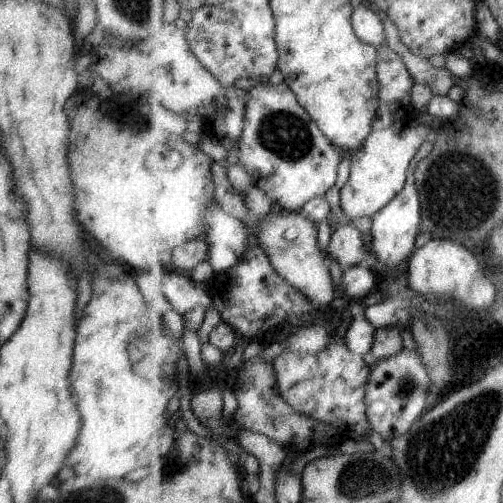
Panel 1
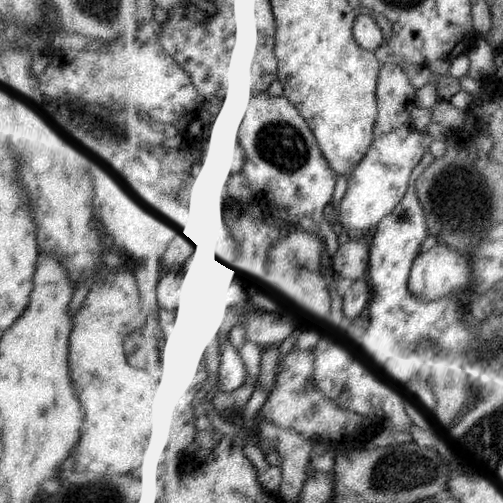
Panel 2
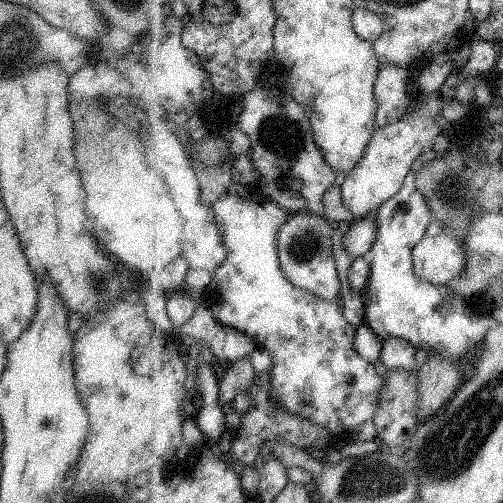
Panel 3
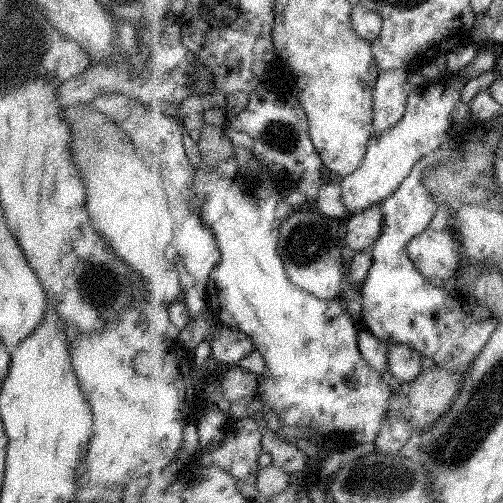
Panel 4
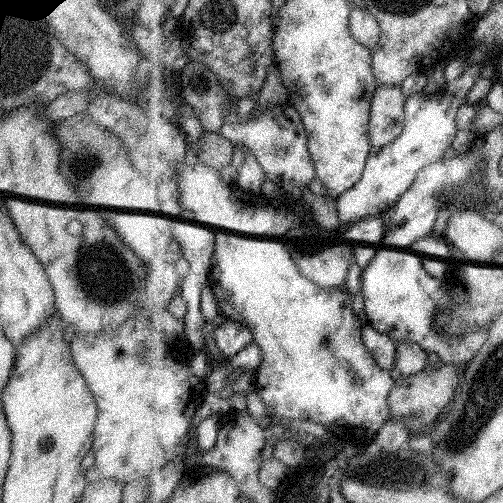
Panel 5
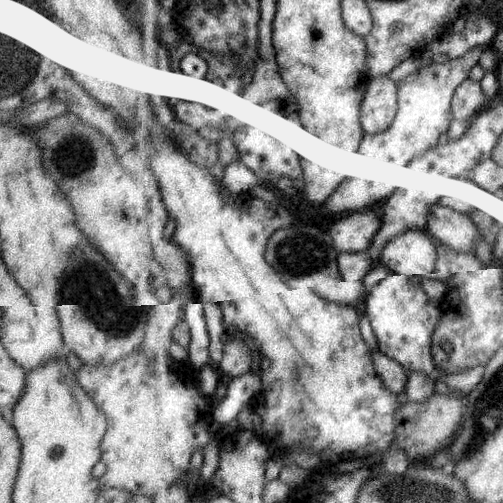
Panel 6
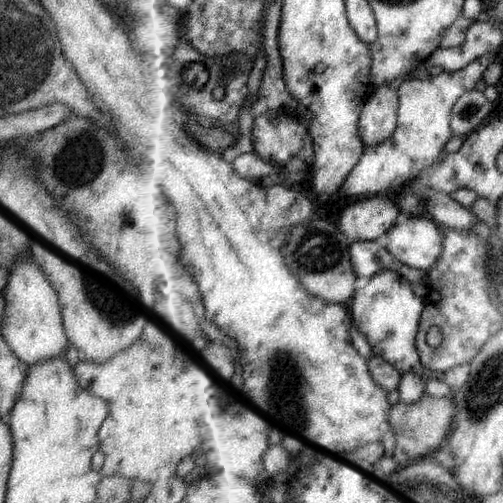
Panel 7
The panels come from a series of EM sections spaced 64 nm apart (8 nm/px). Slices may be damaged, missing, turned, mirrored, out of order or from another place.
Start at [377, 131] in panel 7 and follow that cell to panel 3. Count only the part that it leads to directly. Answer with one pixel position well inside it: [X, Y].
[394, 90]

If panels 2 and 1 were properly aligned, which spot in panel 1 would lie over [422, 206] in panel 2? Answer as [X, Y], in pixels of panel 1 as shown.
[420, 197]

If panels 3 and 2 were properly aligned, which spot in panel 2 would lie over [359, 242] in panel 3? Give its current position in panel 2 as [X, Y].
[357, 259]

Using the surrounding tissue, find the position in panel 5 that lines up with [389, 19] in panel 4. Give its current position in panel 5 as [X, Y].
[388, 25]

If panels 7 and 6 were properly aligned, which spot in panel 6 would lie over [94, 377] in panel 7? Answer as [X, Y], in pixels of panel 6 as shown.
[94, 390]

